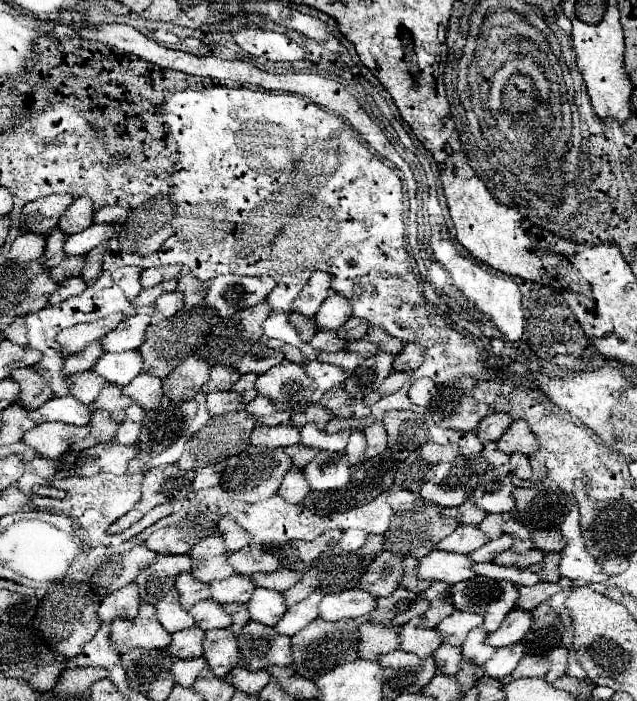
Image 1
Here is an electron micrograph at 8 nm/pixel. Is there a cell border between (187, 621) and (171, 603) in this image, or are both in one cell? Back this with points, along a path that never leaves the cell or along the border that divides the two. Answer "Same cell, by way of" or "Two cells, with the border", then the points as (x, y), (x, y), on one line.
Same cell, by way of (177, 613)

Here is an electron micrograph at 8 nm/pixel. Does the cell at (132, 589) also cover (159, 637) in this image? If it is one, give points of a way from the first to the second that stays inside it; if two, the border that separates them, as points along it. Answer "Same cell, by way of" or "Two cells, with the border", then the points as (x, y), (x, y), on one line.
Two cells, with the border (111, 624), (116, 619), (119, 618), (133, 619), (134, 617), (136, 617), (136, 615), (138, 615), (140, 605), (143, 602)

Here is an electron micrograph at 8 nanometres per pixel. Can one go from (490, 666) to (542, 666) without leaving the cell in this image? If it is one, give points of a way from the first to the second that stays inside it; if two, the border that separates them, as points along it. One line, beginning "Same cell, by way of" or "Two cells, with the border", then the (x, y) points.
Two cells, with the border (509, 679), (509, 676), (514, 672), (514, 669), (516, 669), (518, 663), (520, 663), (520, 661), (525, 657), (525, 654)

